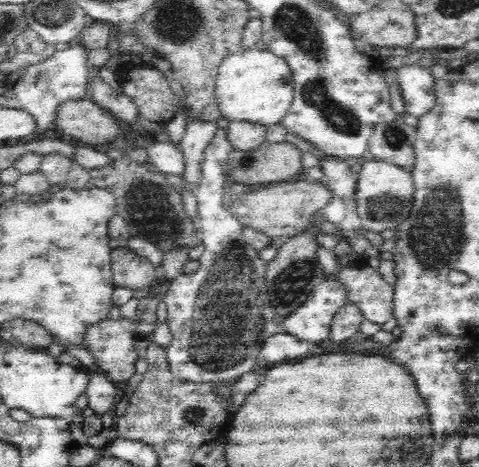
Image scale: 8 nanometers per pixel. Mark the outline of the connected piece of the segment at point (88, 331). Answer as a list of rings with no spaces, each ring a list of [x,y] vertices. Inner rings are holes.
[[[152,294],[146,307],[144,307],[143,320],[134,325],[131,319],[104,319],[94,325],[88,325],[82,333],[82,339],[79,344],[85,347],[85,350],[90,353],[93,365],[91,370],[107,377],[118,389],[119,392],[124,391],[125,381],[132,377],[135,373],[134,363],[138,356],[134,352],[134,342],[142,339],[148,333],[153,333],[156,329],[156,307],[159,305],[158,294]]]

